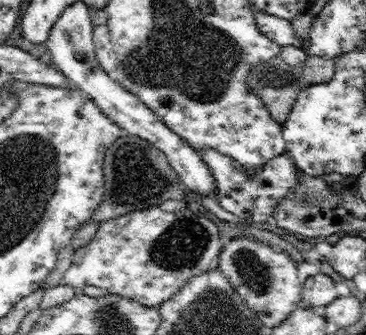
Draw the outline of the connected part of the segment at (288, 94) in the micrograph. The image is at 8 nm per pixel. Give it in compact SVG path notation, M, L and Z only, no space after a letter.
M279 55L268 62L256 63L250 69L247 89L259 96L265 103L267 110L270 111L271 117L282 124L293 110L300 91L315 84L331 81L335 70L334 59L327 58L327 56L307 56L303 67L297 67L285 63L285 60Z

